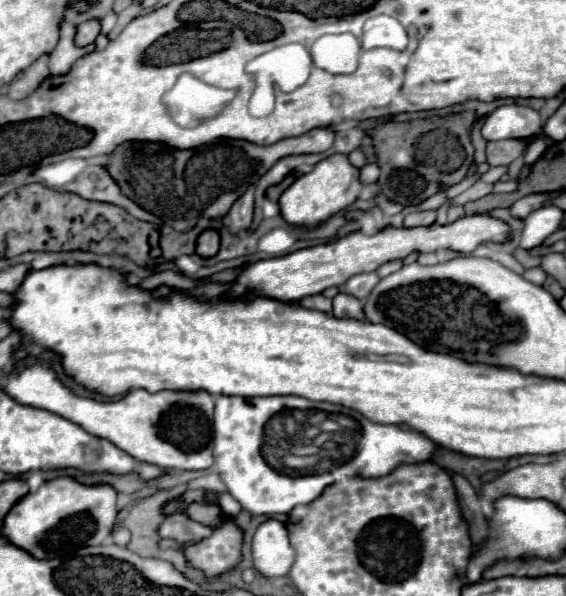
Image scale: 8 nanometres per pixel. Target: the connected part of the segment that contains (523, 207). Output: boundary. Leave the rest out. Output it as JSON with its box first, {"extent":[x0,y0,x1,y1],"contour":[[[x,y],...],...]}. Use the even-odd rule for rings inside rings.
{"extent":[510,194,550,218],"contour":[[[528,194],[528,196],[520,198],[518,202],[514,202],[510,210],[512,210],[514,216],[518,216],[518,218],[526,218],[530,212],[542,208],[548,200],[550,200],[548,194]]]}

